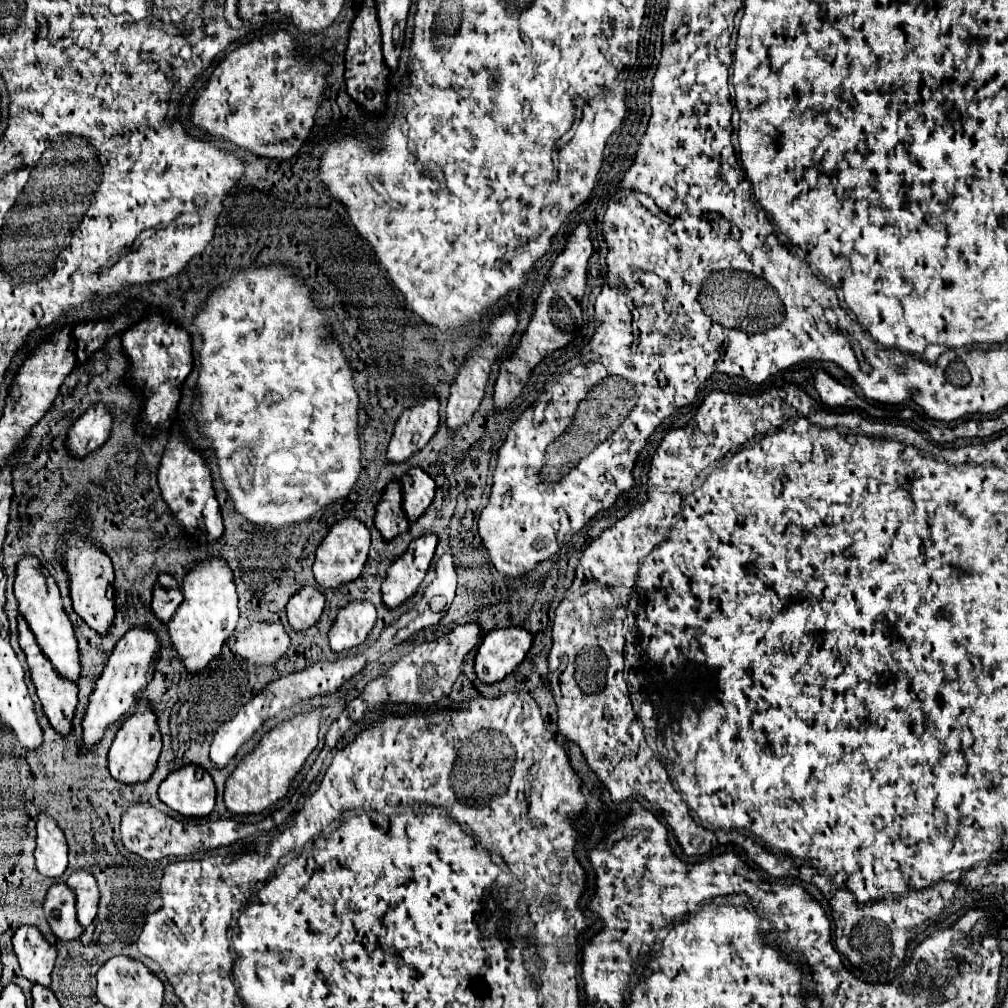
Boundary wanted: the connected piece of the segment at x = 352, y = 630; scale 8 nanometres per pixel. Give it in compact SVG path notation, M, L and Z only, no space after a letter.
M351 602L341 608L333 628L329 630L329 644L333 652L345 652L363 644L375 622L375 608L369 602Z

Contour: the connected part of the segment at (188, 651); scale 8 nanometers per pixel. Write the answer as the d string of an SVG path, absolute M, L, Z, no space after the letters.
M207 558L203 564L199 564L185 576L183 596L185 598L177 612L173 614L167 632L171 636L175 652L183 660L185 670L191 676L195 676L201 670L205 670L209 662L221 656L223 646L227 644L239 620L237 592L229 566L225 566L225 562L219 558Z

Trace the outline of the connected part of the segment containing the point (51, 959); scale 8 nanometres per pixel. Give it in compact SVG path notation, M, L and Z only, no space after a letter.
M21 926L13 936L13 950L21 964L21 974L41 986L51 984L55 964L55 948L43 938L35 926Z

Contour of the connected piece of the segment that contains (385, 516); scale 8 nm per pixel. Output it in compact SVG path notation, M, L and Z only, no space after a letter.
M391 482L385 492L381 502L377 504L377 512L375 512L375 528L381 532L385 542L391 542L393 538L397 538L399 534L409 530L409 520L403 512L401 506L401 486L399 482Z

